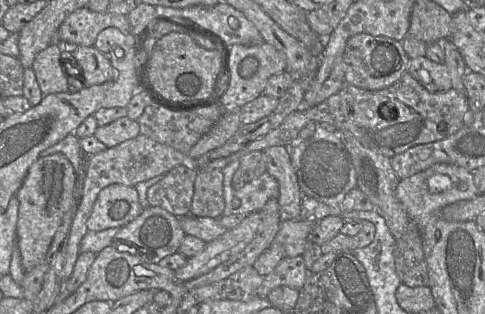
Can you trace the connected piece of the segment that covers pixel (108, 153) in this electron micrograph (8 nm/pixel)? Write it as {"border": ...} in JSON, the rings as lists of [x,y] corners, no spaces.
{"border":[[[142,134],[126,140],[115,147],[106,148],[95,155],[86,156],[86,177],[70,229],[65,262],[62,269],[62,281],[68,280],[73,273],[78,255],[80,254],[80,243],[88,232],[87,220],[91,215],[98,194],[103,188],[111,184],[134,187],[139,182],[147,181],[159,175],[165,175],[176,166],[187,162],[187,156],[183,153]]]}

